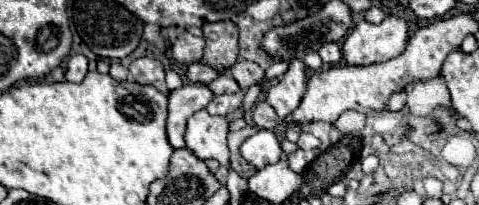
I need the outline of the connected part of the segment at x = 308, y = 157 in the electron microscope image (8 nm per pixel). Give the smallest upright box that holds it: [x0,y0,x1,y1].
[287,150,319,172]

